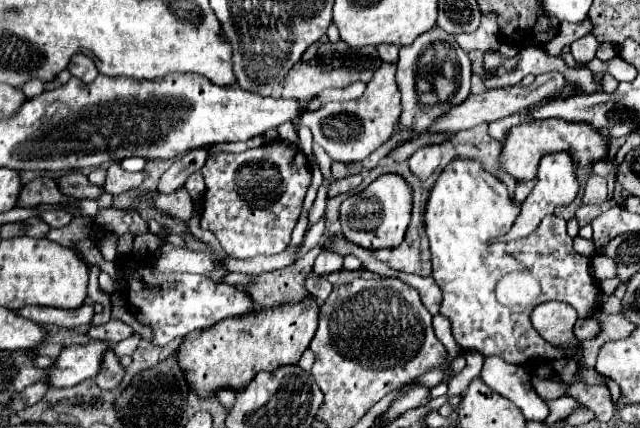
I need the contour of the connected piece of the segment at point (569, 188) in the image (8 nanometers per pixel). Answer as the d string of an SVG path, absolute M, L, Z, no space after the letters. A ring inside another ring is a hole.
M557 151L557 153L549 153L541 159L539 165L539 175L537 175L537 185L533 187L533 191L529 193L529 197L523 201L521 205L521 213L515 221L515 225L511 227L511 231L507 235L501 237L501 241L511 241L511 239L521 239L525 235L529 235L545 215L553 213L555 205L569 205L579 191L579 183L577 183L577 175L575 175L575 163L571 159L571 155L567 151Z

